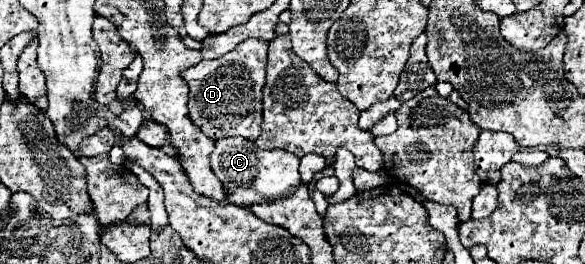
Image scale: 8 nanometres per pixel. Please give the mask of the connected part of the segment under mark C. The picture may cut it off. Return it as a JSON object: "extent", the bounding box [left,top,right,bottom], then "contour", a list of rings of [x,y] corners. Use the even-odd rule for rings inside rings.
{"extent":[211,136,301,208],"contour":[[[239,136],[219,138],[215,142],[215,150],[211,152],[211,168],[229,190],[227,200],[243,208],[249,208],[255,202],[271,202],[281,196],[291,196],[301,184],[297,156],[283,150],[261,150],[251,140],[243,140]]]}

